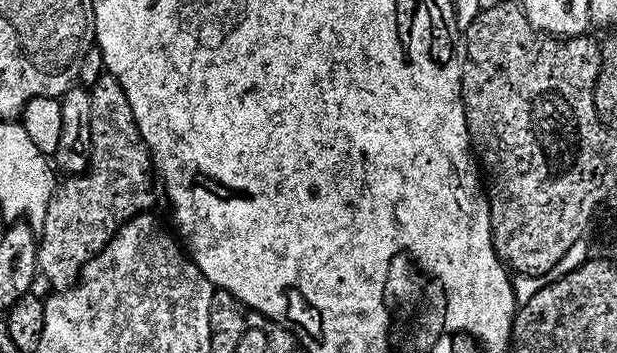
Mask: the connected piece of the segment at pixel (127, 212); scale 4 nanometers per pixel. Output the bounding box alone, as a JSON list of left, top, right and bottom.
[38,74,157,293]

